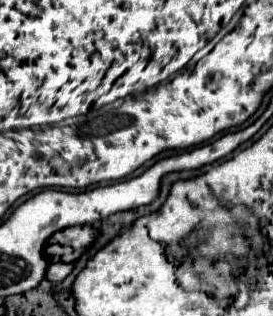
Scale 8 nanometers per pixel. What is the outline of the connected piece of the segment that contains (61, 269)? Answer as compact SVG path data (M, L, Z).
M62 262L50 264L50 266L48 266L48 272L46 272L46 278L48 278L50 282L62 282L72 270L74 270L74 264L62 264Z

